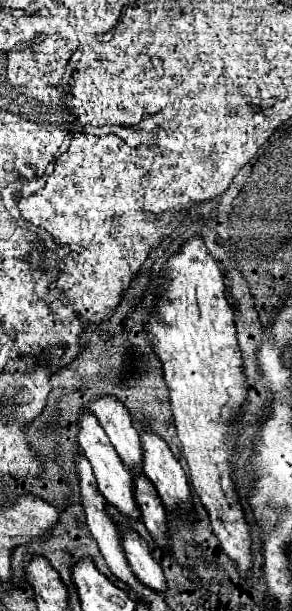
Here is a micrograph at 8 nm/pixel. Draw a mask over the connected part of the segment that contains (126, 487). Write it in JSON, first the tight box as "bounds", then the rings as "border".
{"bounds":[79,410,141,520],"border":[[[87,410],[79,416],[79,444],[81,444],[85,458],[93,466],[97,486],[101,494],[105,496],[105,500],[113,504],[121,512],[121,516],[125,516],[127,520],[141,520],[141,512],[137,508],[135,492],[133,492],[133,474],[131,470],[127,470],[127,466],[123,466],[123,462],[119,462],[119,454],[115,454],[115,448],[111,446],[107,434],[103,434],[103,428],[99,426],[97,418]]]}

